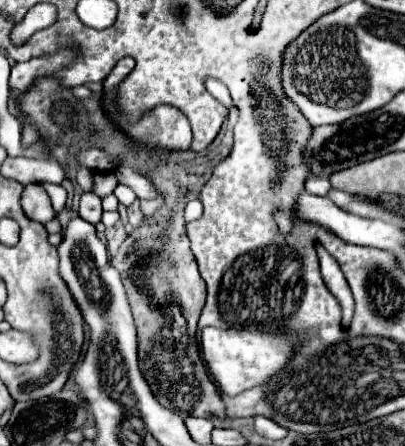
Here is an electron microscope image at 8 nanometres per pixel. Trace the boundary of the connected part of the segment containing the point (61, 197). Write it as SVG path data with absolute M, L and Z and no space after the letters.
M40 183L40 185L42 185L42 187L46 189L46 193L50 195L50 201L52 207L54 207L54 211L60 213L66 206L67 200L67 192L64 191L64 187L62 187L62 185L54 185L54 183Z

